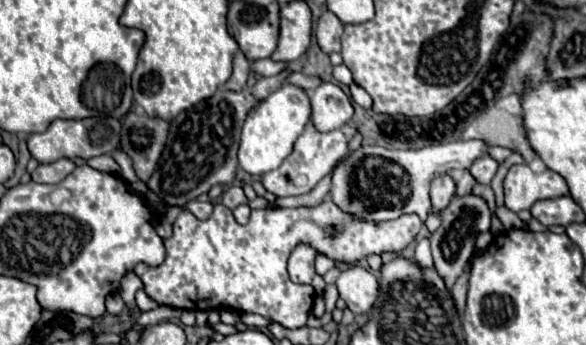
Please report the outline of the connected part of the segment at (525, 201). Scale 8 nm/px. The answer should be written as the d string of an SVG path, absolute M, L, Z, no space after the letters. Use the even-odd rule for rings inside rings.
M522 163L508 169L504 179L504 195L506 207L518 213L522 209L530 209L536 201L568 195L568 185L564 177L550 169L534 173L526 163Z

